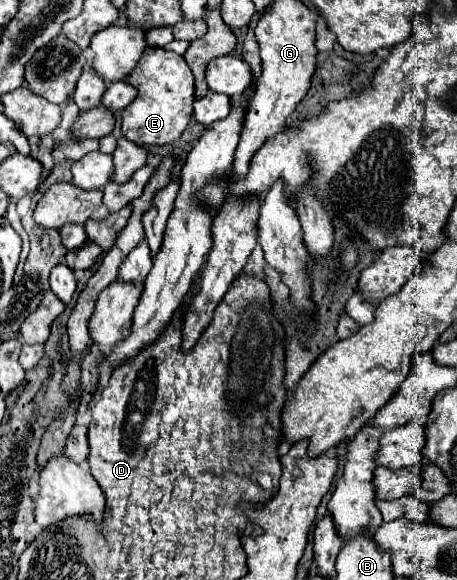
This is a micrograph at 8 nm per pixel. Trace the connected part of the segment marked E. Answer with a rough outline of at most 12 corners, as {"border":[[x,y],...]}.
{"border":[[148,47],[126,77],[136,99],[122,135],[176,141],[192,117],[194,77],[182,55]]}

